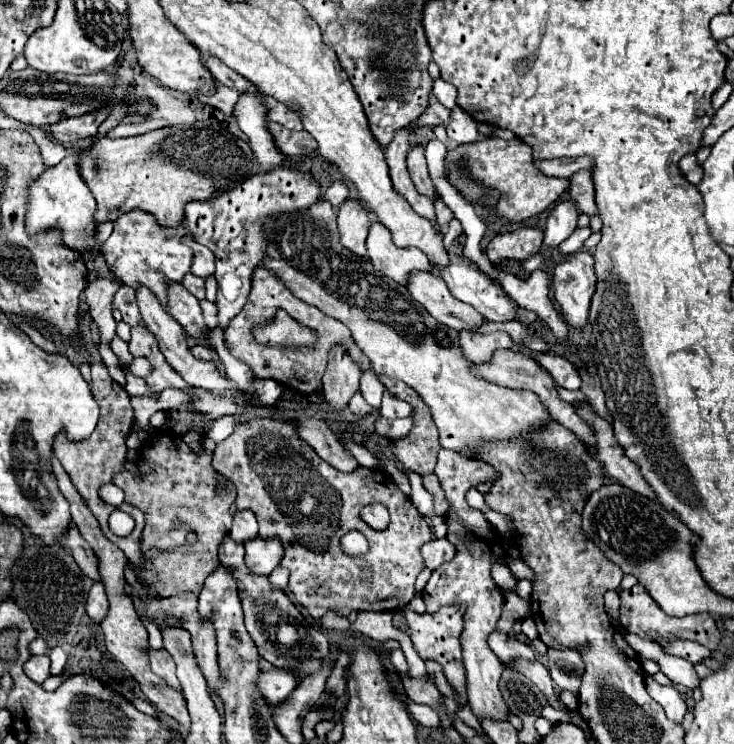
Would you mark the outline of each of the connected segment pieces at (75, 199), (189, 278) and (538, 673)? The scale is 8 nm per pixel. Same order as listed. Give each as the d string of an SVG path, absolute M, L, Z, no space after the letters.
M90 145L86 149L70 153L58 165L46 167L46 171L42 175L38 175L38 179L28 185L26 233L38 235L38 233L46 233L46 231L60 231L62 243L66 243L66 241L78 243L72 249L82 253L90 281L108 279L108 281L122 285L122 281L118 281L118 277L114 277L114 271L110 269L110 265L106 265L106 257L102 257L102 249L96 245L96 233L98 233L98 223L94 221L96 201L94 201L94 195L90 193L86 181L82 179L80 165L78 165L82 153L88 149L90 149Z
M188 273L188 275L182 279L182 285L184 285L194 297L204 297L204 279L194 277L192 273Z
M516 659L510 667L514 667L516 671L520 671L522 675L526 675L526 677L542 691L542 695L546 697L546 703L548 703L548 705L552 705L554 709L558 709L558 711L562 711L562 713L566 713L566 715L574 715L574 713L576 713L574 709L566 707L566 705L560 701L560 697L558 697L556 691L554 691L554 681L552 681L548 669L546 669L542 663L538 663L538 661L532 661L532 663L530 663L530 661Z

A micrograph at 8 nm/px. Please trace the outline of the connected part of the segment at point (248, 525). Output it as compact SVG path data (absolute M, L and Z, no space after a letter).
M238 511L234 515L234 525L230 529L230 537L240 543L246 543L246 541L252 541L258 537L258 523L256 523L256 517L252 511Z

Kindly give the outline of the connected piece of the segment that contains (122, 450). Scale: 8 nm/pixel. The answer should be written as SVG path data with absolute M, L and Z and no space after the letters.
M92 363L92 395L94 399L100 403L100 421L94 429L94 433L86 439L86 441L70 441L66 437L66 433L58 433L58 437L54 437L54 453L56 457L60 459L62 467L66 469L66 473L70 475L72 483L76 485L76 489L82 493L82 497L86 499L88 507L92 509L94 517L98 519L100 527L102 527L102 533L114 543L118 545L124 555L128 557L128 561L134 565L134 573L138 577L138 561L142 561L142 551L140 551L140 537L142 537L142 529L144 529L144 515L134 509L132 505L120 505L118 509L126 511L128 515L134 517L136 521L136 527L134 531L128 535L128 537L116 537L110 529L108 529L108 515L114 511L114 505L108 505L106 501L100 499L100 487L112 483L114 479L114 473L126 469L126 457L128 457L128 447L126 447L126 437L132 433L132 427L134 427L134 411L132 411L132 405L130 405L130 395L126 393L126 389L116 383L110 373L108 373L108 367L104 363Z

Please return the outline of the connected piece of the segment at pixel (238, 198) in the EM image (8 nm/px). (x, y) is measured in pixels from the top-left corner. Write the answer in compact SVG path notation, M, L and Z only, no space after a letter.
M274 169L268 173L258 173L224 195L210 201L192 201L186 205L186 223L192 237L208 247L216 257L216 307L218 307L218 327L226 329L236 317L250 293L250 277L254 267L264 259L266 253L266 231L264 221L274 215L294 213L308 209L320 197L318 183L296 171L296 169Z

